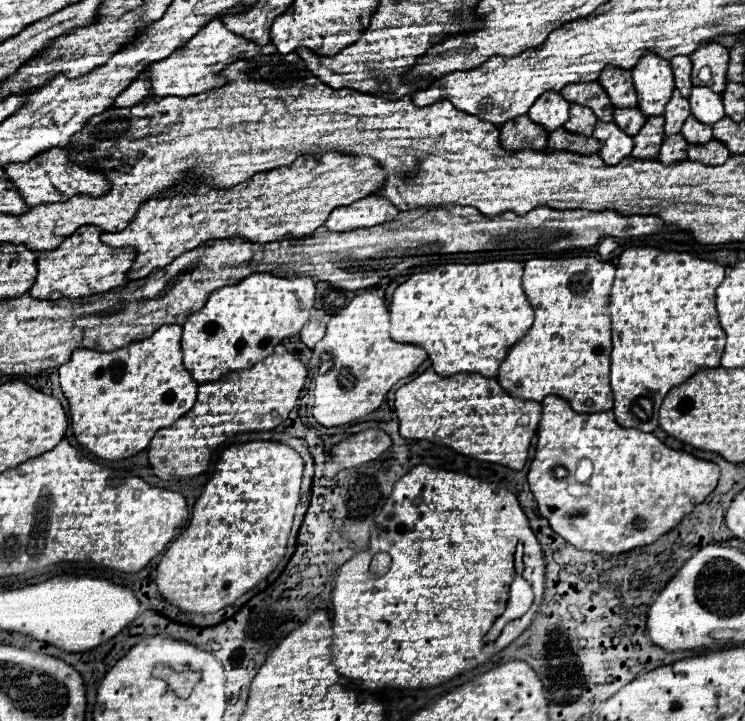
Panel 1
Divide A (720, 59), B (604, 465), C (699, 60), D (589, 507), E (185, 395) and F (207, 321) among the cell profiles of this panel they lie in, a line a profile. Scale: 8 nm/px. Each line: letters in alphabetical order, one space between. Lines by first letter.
A C
B D
E
F

